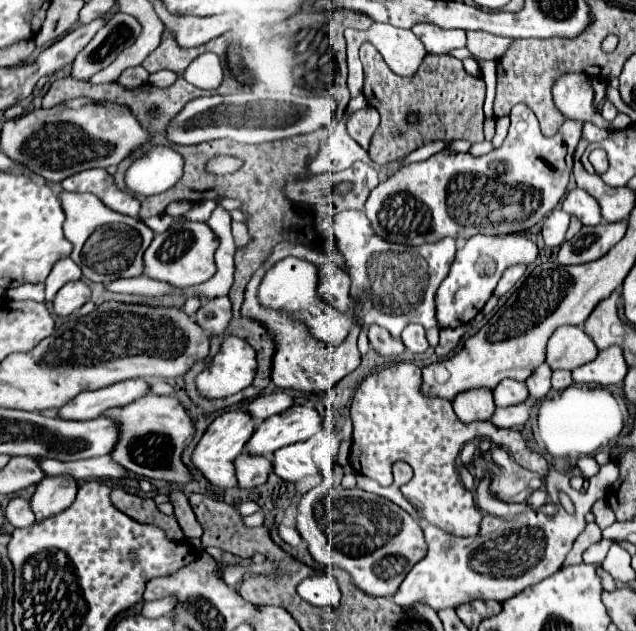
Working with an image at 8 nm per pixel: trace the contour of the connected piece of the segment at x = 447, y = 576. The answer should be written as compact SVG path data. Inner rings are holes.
M610 462L602 466L600 472L590 480L590 488L586 492L574 490L574 516L570 516L556 498L552 500L558 504L554 516L546 516L544 512L534 510L520 512L520 516L508 520L498 516L484 516L480 534L474 538L458 538L436 526L426 526L424 538L428 544L428 554L408 572L398 592L394 594L394 602L404 608L412 606L414 602L426 602L434 610L444 610L472 600L504 602L510 596L516 596L524 588L548 578L564 564L564 558L572 550L574 540L586 528L586 512L590 512L598 498L604 498L606 488L614 484L616 478L618 468Z

